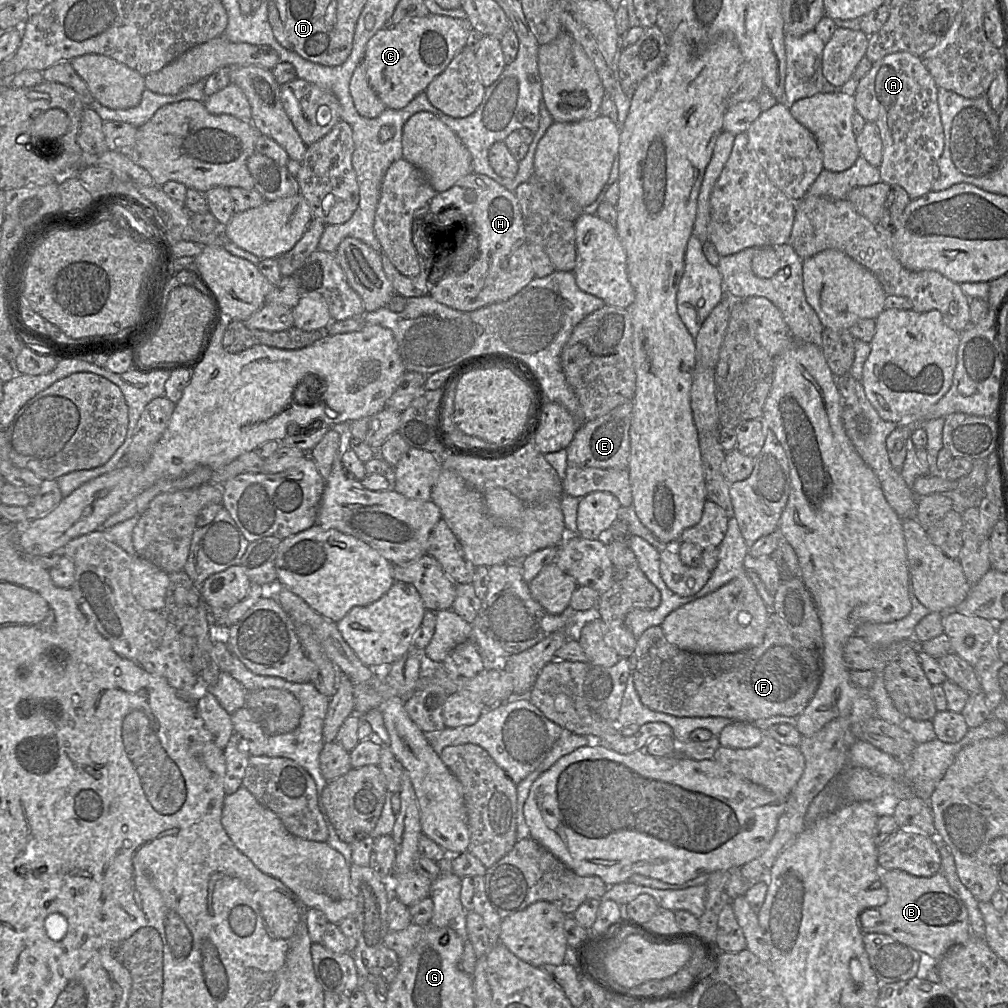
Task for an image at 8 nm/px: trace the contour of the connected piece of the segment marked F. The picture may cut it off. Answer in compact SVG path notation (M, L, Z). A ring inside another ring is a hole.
M773 611L763 642L731 654L683 651L664 636L661 626L651 626L637 639L634 650L634 686L643 705L677 717L721 716L733 722L752 723L782 715L799 716L820 684L820 669L812 652L795 639Z

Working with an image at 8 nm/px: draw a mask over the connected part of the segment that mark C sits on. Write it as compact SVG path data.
M428 14L403 21L393 27L384 27L368 41L363 57L370 86L387 109L400 110L418 94L425 92L431 81L441 74L452 59L465 47L472 27L468 19Z

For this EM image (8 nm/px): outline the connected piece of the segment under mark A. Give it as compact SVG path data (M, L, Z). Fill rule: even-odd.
M895 52L874 62L867 74L850 89L855 98L855 109L866 122L877 125L883 143L883 156L879 167L881 182L890 186L899 185L909 195L917 199L932 190L938 173L938 161L944 148L944 133L938 107L938 86L919 56L909 52Z

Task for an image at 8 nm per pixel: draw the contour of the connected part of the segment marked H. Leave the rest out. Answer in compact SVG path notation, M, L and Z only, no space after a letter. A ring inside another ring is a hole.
M470 173L458 180L451 188L437 193L429 201L429 210L439 213L449 208L463 215L463 222L471 218L476 230L477 257L469 268L461 273L450 273L429 288L429 295L437 302L459 311L473 311L478 308L502 302L522 290L535 277L532 267L528 239L524 228L524 219L514 192L509 191L492 178L484 174Z

